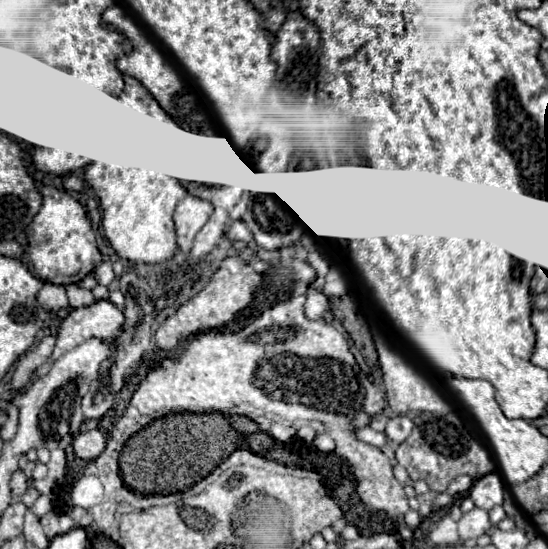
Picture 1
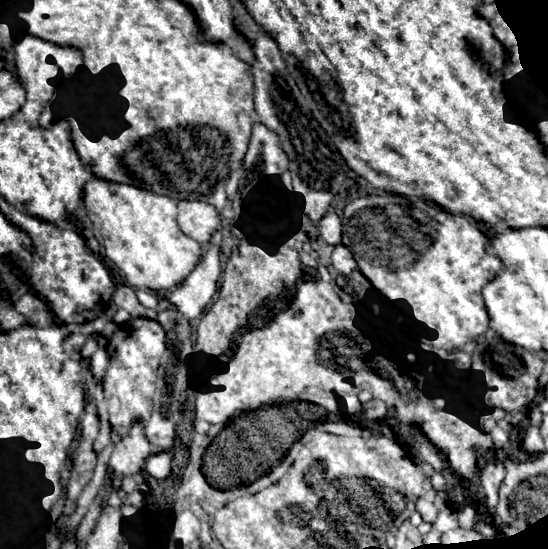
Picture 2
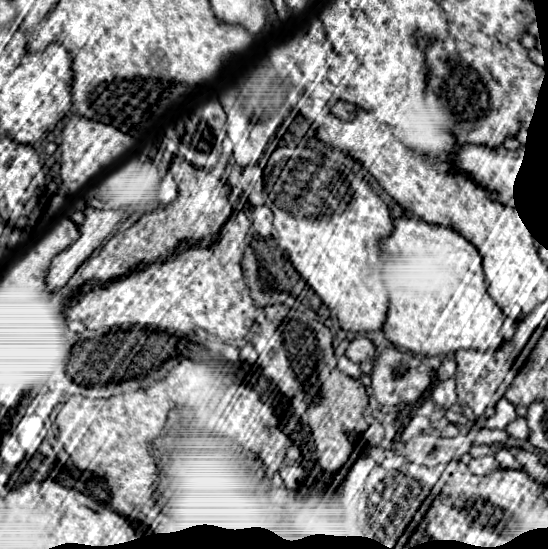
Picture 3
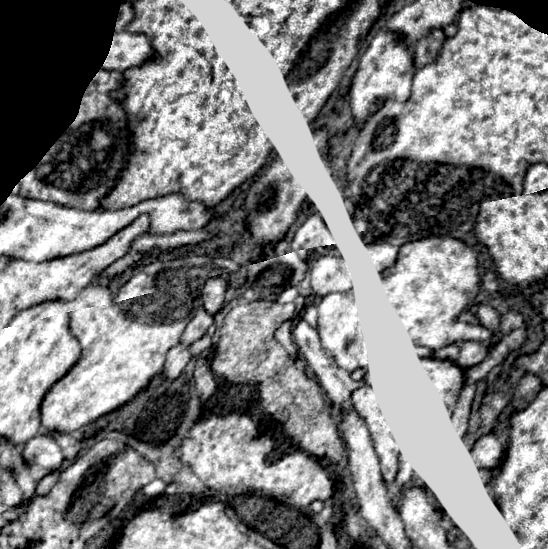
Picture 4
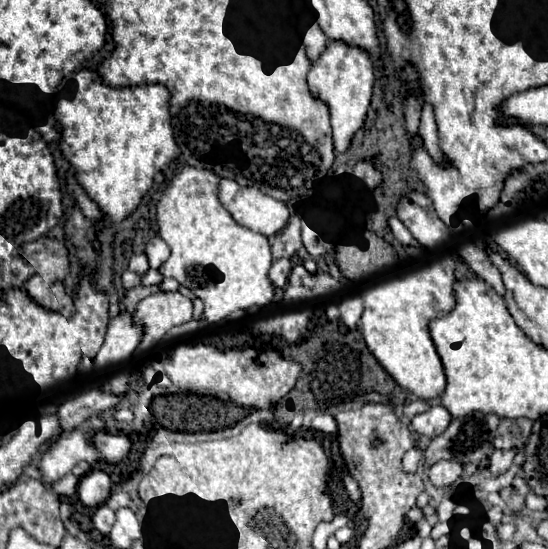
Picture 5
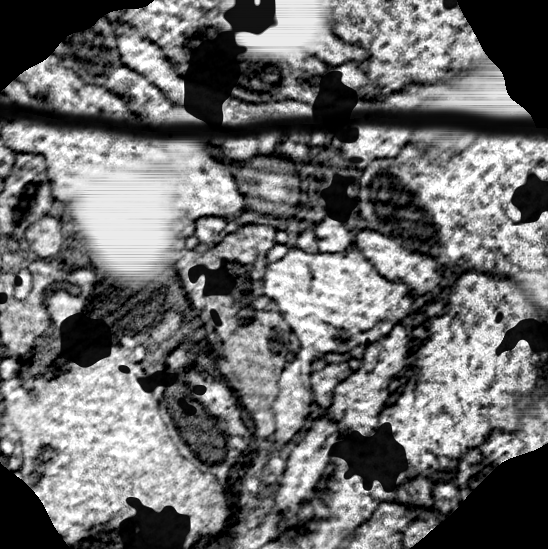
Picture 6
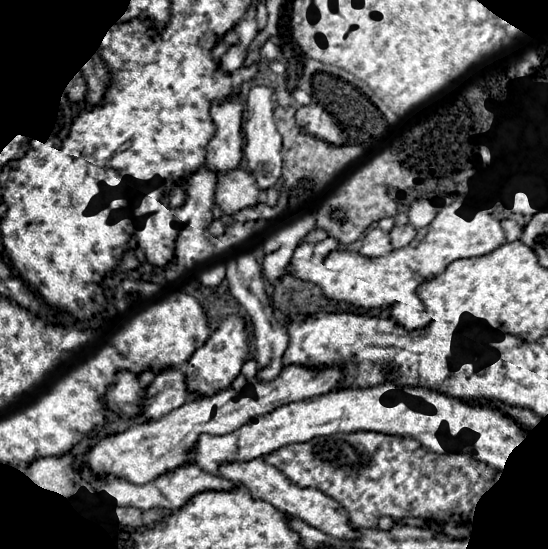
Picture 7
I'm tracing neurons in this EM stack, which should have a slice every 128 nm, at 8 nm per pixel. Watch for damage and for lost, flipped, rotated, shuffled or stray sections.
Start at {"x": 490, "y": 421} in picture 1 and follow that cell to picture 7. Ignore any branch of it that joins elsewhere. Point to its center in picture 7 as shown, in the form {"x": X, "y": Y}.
{"x": 509, "y": 290}

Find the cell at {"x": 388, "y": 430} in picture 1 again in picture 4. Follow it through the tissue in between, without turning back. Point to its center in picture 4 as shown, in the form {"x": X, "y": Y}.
{"x": 41, "y": 450}

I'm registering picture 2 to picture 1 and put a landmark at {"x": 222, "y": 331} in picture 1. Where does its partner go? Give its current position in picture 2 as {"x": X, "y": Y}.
{"x": 259, "y": 313}

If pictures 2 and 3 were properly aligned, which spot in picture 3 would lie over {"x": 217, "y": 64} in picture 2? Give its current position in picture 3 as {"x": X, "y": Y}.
{"x": 231, "y": 31}

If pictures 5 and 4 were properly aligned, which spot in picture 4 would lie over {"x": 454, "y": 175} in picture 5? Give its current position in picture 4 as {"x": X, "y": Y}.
{"x": 211, "y": 156}

